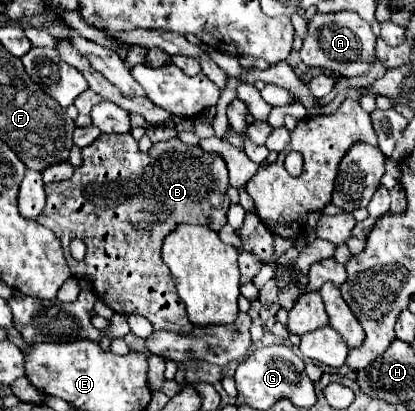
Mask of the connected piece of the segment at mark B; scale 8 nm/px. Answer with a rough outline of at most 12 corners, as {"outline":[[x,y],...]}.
{"outline":[[101,135],[37,221],[115,313],[189,335],[161,261],[219,231],[227,165],[177,137]]}

